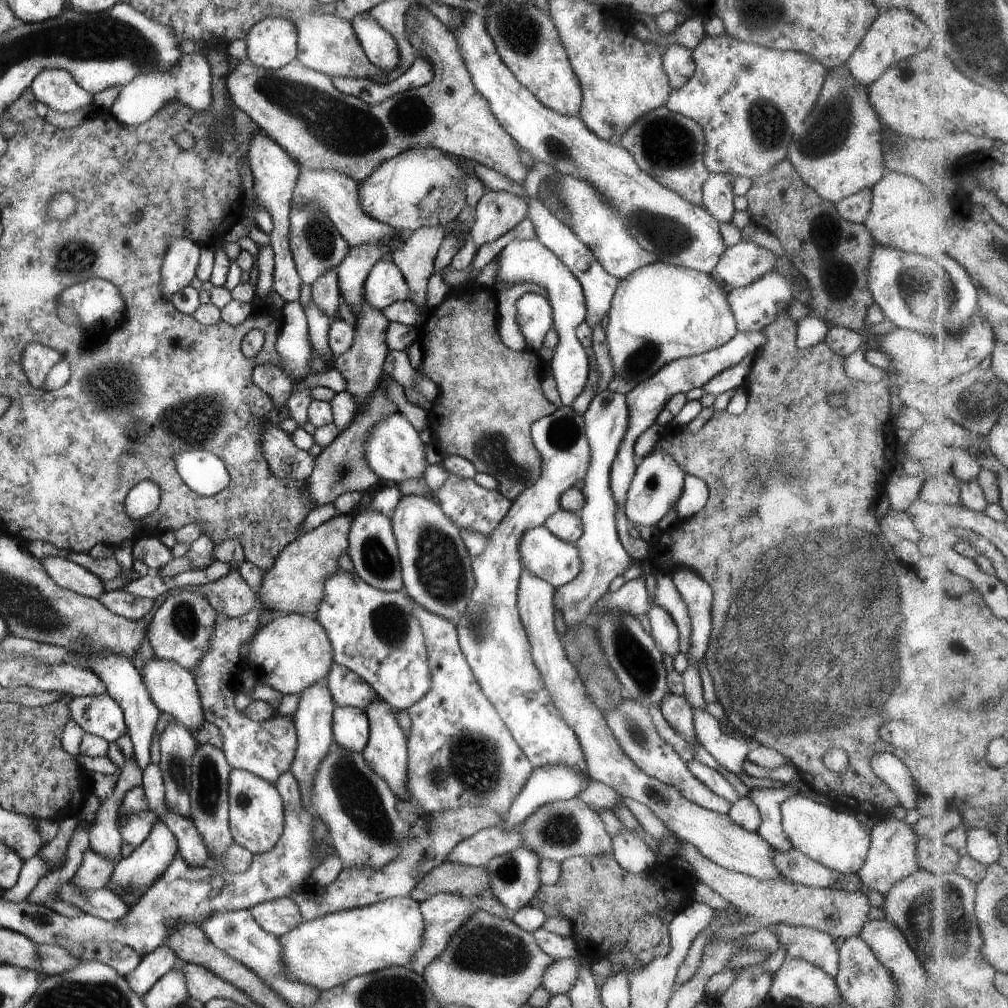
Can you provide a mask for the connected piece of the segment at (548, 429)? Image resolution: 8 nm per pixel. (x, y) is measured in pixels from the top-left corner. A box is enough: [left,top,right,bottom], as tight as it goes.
[455,407,589,774]

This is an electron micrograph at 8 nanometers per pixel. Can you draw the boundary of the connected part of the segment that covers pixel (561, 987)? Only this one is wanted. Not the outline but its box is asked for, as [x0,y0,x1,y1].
[540,958,577,995]

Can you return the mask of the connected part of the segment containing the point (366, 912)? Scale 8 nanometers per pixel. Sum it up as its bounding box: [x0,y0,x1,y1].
[277,897,422,992]

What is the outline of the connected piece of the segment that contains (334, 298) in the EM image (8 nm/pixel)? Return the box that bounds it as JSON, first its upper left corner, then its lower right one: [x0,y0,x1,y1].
[310,267,340,324]

